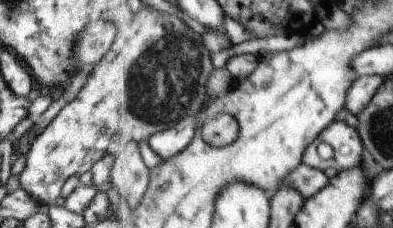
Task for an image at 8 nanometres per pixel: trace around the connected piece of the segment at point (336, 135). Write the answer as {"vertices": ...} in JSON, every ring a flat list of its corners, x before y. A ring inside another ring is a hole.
{"vertices":[[342,120,335,121,322,131,321,137,310,151,306,151,306,165,322,171,333,167,338,173,363,165,364,145,357,129],[324,143,333,149,330,159,322,159,320,155,320,145]]}

